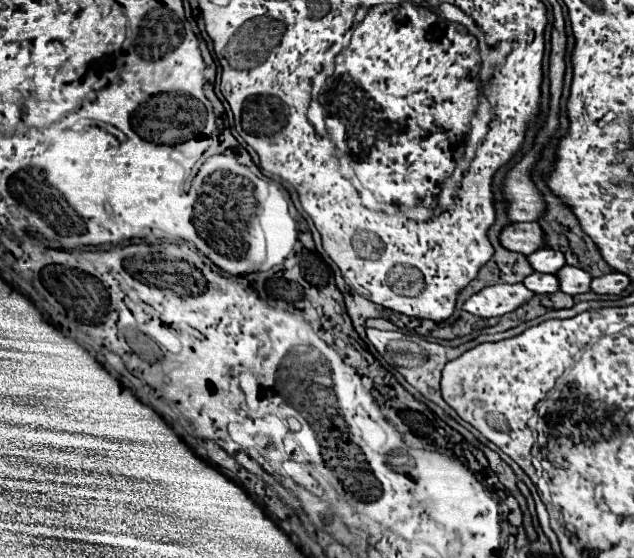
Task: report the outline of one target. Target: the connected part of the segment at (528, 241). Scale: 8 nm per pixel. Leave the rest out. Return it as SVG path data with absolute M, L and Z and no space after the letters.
M510 223L502 229L500 241L506 249L524 255L546 247L546 235L538 223Z

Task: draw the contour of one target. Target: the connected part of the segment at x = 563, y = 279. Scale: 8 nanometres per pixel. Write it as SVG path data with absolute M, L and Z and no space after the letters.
M564 265L558 271L560 277L560 289L568 295L578 295L578 293L588 293L590 291L590 283L592 283L592 275L580 267L572 267L572 265Z

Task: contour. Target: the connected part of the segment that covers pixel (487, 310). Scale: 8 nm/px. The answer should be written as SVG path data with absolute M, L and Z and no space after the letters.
M524 283L514 285L490 285L474 293L466 303L464 309L478 317L502 317L520 305L528 303L534 297Z

